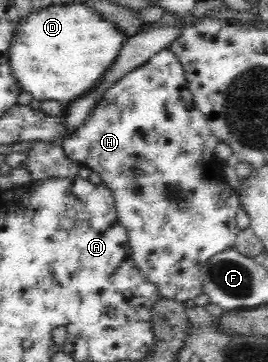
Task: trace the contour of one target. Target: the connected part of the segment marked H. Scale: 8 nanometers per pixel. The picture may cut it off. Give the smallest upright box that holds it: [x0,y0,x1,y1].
[61,49,239,304]

